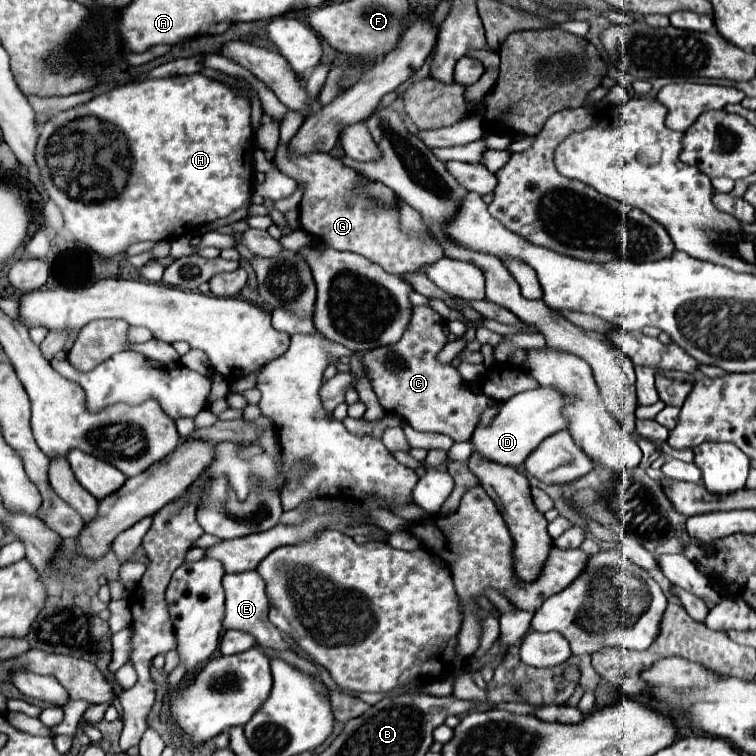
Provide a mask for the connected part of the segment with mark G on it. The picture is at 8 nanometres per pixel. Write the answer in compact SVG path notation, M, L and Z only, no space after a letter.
M279 146L277 148L277 168L303 186L303 198L299 204L301 228L317 240L323 238L323 242L329 248L361 254L361 256L369 258L371 262L379 264L381 268L385 268L389 274L415 272L419 266L433 264L443 256L443 248L433 238L409 236L399 228L399 198L393 190L389 190L385 184L381 184L377 180L363 184L363 174L351 166L345 166L339 158L333 158L331 154L321 154L321 152L307 154L307 156L289 156L287 148Z

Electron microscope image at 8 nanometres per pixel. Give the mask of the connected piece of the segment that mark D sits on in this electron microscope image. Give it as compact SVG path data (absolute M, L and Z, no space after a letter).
M537 388L529 392L521 392L509 400L505 400L497 412L497 416L487 426L477 426L471 444L473 454L481 456L483 460L497 462L503 466L519 466L525 462L525 458L545 440L547 436L559 432L565 428L565 418L561 414L561 408L565 404L565 396L559 394L553 388Z

